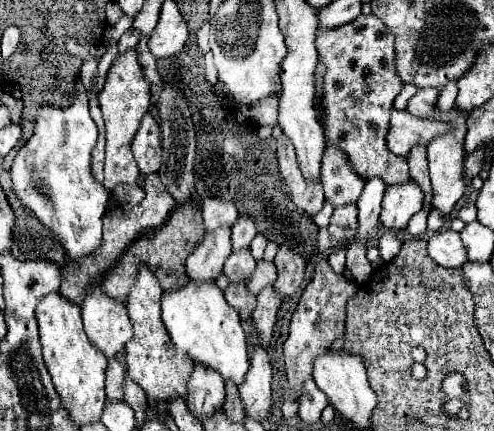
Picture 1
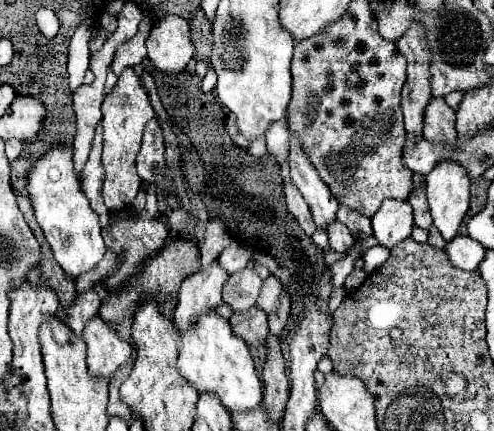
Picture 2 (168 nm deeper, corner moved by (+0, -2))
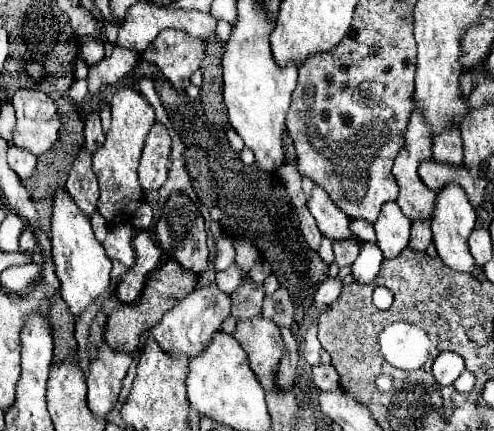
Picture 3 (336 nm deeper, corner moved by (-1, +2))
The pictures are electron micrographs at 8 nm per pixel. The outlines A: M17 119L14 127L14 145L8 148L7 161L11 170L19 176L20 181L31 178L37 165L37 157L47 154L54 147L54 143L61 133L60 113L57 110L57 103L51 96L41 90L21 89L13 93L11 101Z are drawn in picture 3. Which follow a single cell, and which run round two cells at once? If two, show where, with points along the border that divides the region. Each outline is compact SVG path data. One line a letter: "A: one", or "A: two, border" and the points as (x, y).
A: two, border (14, 145), (30, 151), (36, 157)

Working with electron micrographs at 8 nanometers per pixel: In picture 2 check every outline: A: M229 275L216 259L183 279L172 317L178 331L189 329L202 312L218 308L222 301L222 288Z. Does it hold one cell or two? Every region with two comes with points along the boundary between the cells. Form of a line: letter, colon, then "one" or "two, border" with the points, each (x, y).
A: one

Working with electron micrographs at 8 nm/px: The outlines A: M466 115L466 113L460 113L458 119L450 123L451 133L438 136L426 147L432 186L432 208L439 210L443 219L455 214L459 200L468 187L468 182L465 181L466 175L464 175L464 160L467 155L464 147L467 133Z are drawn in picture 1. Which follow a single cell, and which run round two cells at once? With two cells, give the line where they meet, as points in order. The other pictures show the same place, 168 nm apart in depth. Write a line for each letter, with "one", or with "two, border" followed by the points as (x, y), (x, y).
A: one

